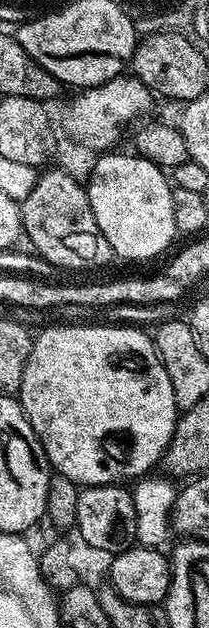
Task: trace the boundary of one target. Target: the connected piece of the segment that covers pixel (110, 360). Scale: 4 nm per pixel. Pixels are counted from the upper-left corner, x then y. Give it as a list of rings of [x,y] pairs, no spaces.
[[[63,326],[65,328],[47,328],[40,336],[34,337],[31,353],[25,362],[25,374],[17,393],[17,399],[23,408],[29,426],[37,434],[41,446],[47,455],[47,461],[58,475],[75,481],[80,486],[93,484],[119,484],[127,482],[130,476],[142,477],[150,473],[154,464],[162,461],[163,454],[170,445],[177,419],[177,409],[173,398],[173,386],[169,382],[169,374],[165,374],[165,366],[161,362],[155,341],[150,335],[142,332],[139,326],[117,326],[121,328],[83,328],[87,326]]]

